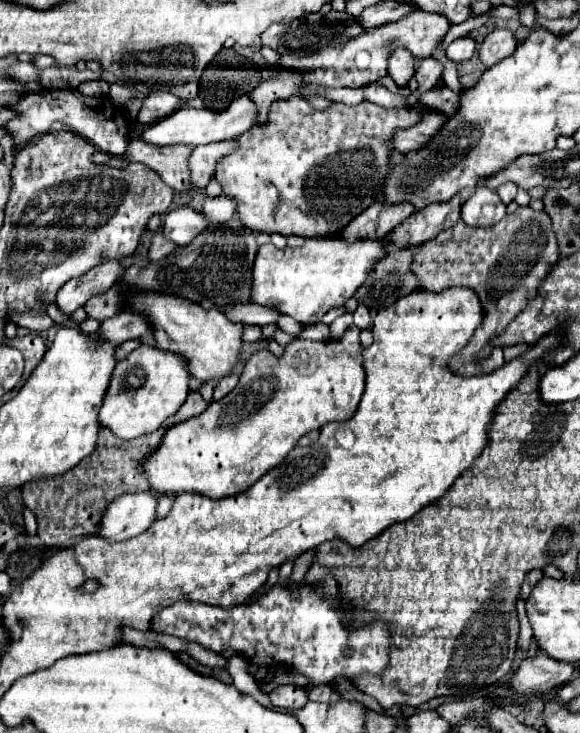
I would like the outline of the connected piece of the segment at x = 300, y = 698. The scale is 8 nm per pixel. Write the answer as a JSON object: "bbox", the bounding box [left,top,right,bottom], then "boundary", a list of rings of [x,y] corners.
{"bbox":[270,684,308,710],"boundary":[[[286,684],[286,686],[278,686],[270,692],[270,700],[276,708],[282,710],[300,710],[306,702],[308,702],[308,692],[304,686],[296,686],[296,684]]]}

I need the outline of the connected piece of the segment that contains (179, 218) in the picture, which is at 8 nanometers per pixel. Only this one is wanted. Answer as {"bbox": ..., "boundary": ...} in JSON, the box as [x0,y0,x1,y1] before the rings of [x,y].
{"bbox":[162,206,208,246],"boundary":[[[180,206],[164,216],[162,228],[168,240],[172,240],[178,246],[186,246],[208,228],[208,222],[206,218],[202,218],[202,214],[198,214],[198,210],[190,206]]]}

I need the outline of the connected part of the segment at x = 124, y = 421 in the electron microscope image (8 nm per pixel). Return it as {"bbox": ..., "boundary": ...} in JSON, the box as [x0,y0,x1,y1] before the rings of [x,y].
{"bbox":[100,344,192,440],"boundary":[[[148,344],[138,346],[114,368],[108,396],[100,408],[100,424],[108,426],[122,440],[160,428],[184,406],[190,394],[190,378],[192,374],[182,354],[170,354]]]}

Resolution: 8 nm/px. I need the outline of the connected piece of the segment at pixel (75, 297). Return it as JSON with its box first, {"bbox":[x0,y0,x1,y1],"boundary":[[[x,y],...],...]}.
{"bbox":[56,260,126,314],"boundary":[[[104,260],[90,272],[66,282],[56,296],[56,304],[66,314],[72,314],[76,308],[84,306],[86,300],[90,300],[92,296],[112,288],[124,276],[124,272],[126,268],[118,260]]]}

